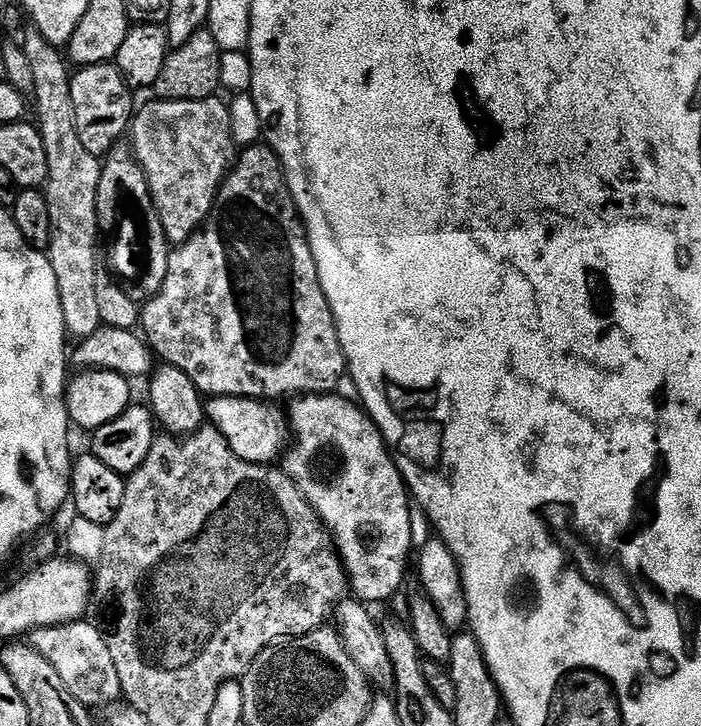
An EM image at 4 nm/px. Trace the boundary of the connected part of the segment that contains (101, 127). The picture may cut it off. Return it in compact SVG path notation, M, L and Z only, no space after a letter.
M115 63L86 64L79 69L80 73L72 76L72 97L74 98L74 114L76 129L80 141L93 154L108 154L121 143L123 132L129 131L134 120L132 108L133 89L124 79Z

